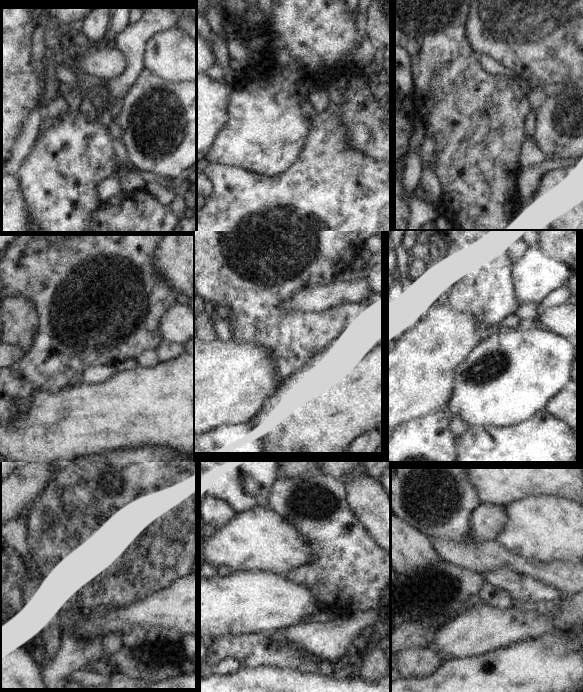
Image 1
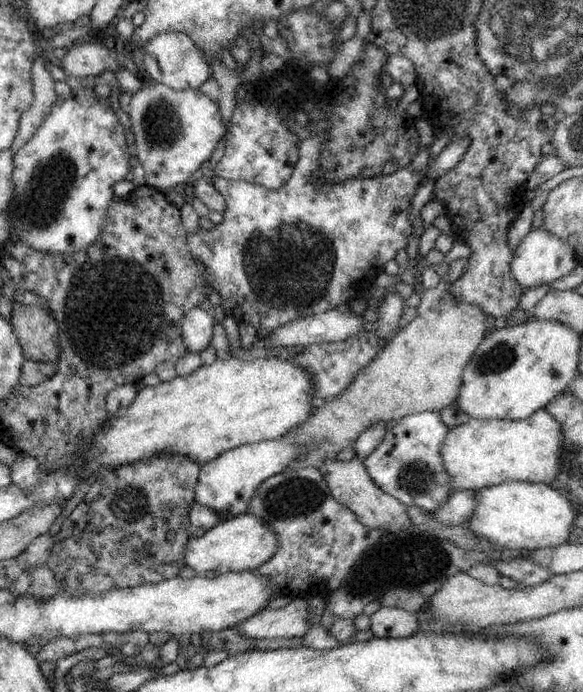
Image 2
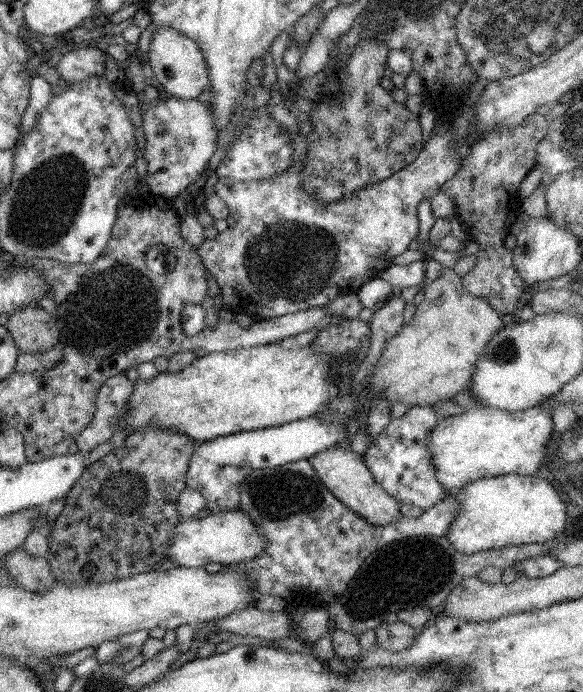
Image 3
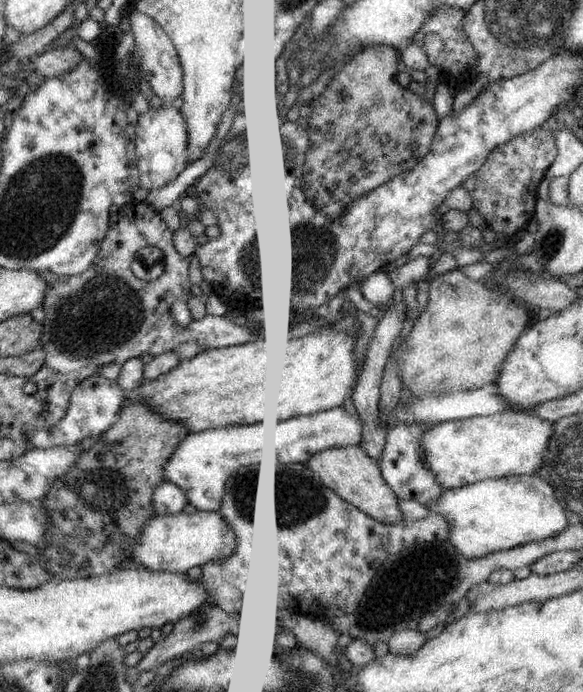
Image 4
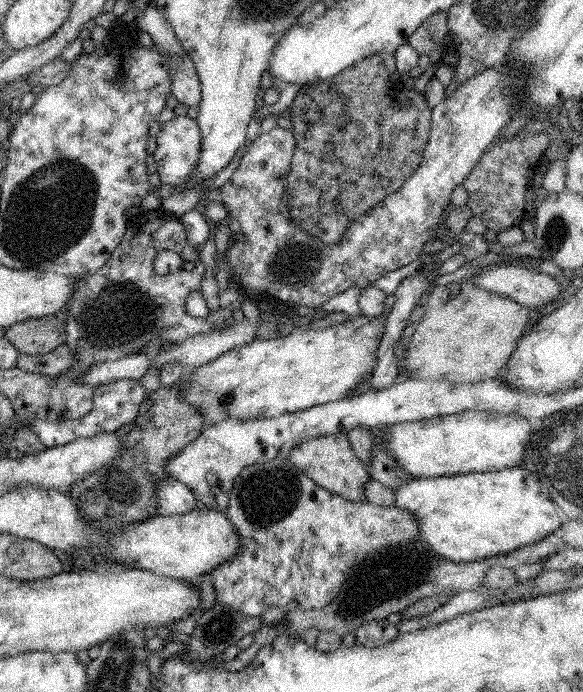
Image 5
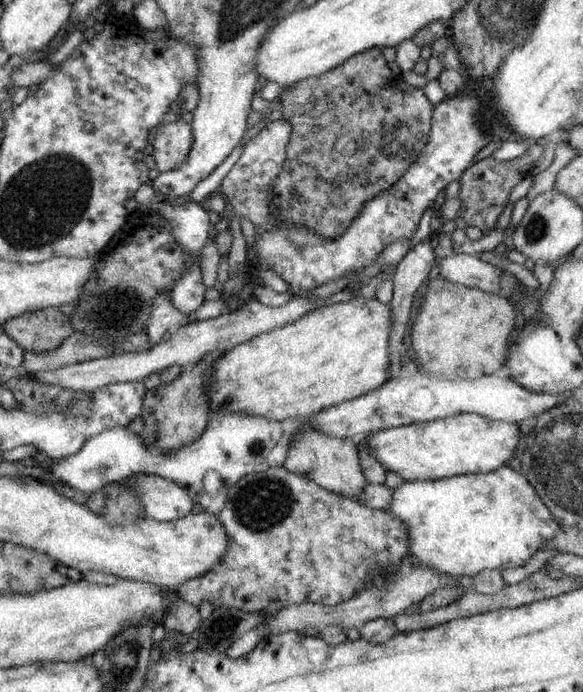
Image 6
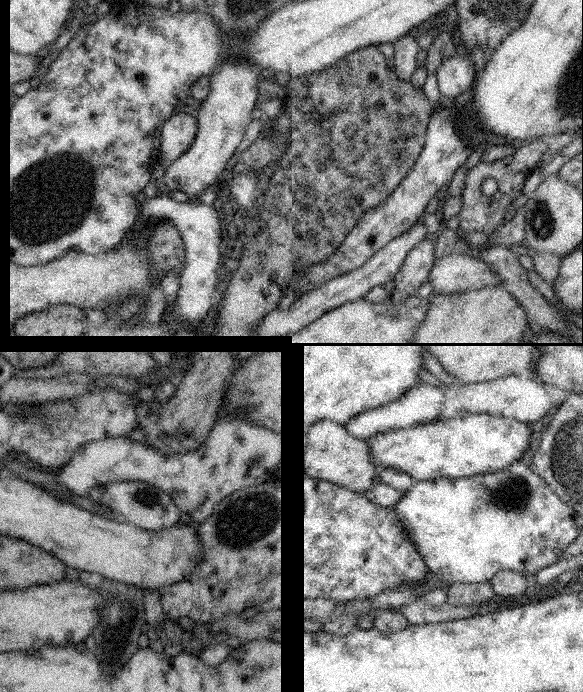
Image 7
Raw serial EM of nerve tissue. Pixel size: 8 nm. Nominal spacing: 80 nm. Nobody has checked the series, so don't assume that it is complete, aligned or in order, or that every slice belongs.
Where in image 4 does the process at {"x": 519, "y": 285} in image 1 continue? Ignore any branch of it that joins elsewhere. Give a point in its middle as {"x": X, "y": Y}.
{"x": 568, "y": 240}

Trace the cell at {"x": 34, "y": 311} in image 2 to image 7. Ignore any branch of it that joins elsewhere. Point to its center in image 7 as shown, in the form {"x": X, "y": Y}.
{"x": 57, "y": 329}

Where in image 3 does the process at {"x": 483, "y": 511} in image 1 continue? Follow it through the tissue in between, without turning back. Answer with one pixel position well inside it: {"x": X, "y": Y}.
{"x": 315, "y": 543}

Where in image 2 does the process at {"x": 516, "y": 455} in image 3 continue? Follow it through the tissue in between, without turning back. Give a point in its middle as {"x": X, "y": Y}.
{"x": 483, "y": 452}

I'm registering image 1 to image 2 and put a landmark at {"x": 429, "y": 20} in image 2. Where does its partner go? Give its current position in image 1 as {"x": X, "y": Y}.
{"x": 421, "y": 8}

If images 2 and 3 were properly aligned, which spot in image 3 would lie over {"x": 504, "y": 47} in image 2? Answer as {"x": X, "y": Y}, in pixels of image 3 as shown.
{"x": 489, "y": 46}

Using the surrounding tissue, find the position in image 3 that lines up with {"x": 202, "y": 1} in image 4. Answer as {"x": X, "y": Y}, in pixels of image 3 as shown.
{"x": 223, "y": 2}

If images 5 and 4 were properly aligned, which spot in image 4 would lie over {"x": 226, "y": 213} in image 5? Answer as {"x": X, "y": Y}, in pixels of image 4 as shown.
{"x": 203, "y": 212}

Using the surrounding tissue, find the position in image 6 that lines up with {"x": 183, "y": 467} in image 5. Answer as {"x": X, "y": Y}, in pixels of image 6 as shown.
{"x": 183, "y": 471}

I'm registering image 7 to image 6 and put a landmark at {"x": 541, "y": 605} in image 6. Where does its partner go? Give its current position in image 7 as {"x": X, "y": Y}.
{"x": 560, "y": 607}

